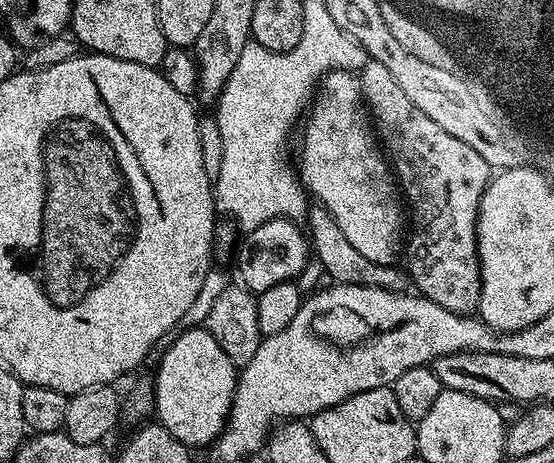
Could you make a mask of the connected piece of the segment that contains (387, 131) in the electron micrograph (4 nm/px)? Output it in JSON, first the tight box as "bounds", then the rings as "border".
{"bounds":[360,61,492,315],"border":[[[373,61],[366,62],[360,69],[360,82],[362,85],[362,97],[368,108],[369,114],[372,116],[372,122],[376,128],[376,134],[380,140],[381,146],[384,148],[385,154],[388,156],[389,162],[392,164],[392,170],[396,176],[396,182],[400,188],[401,194],[404,196],[405,206],[408,208],[408,223],[414,226],[414,232],[409,232],[408,238],[404,243],[404,259],[406,255],[406,263],[404,262],[404,270],[408,276],[409,282],[416,286],[417,294],[424,296],[425,299],[436,301],[436,305],[440,305],[444,309],[448,309],[457,315],[469,315],[477,312],[478,298],[480,297],[480,269],[478,265],[478,206],[482,200],[482,194],[486,188],[486,184],[492,178],[492,168],[484,161],[484,157],[480,157],[480,153],[476,153],[476,149],[472,149],[472,145],[464,145],[464,141],[460,141],[456,137],[452,137],[452,133],[444,133],[444,129],[440,129],[440,125],[436,125],[436,121],[432,121],[432,117],[428,117],[428,113],[424,113],[421,109],[416,109],[416,105],[412,105],[412,100],[401,91],[400,85],[396,85],[392,73],[388,73],[388,69],[384,69],[384,65]]]}

